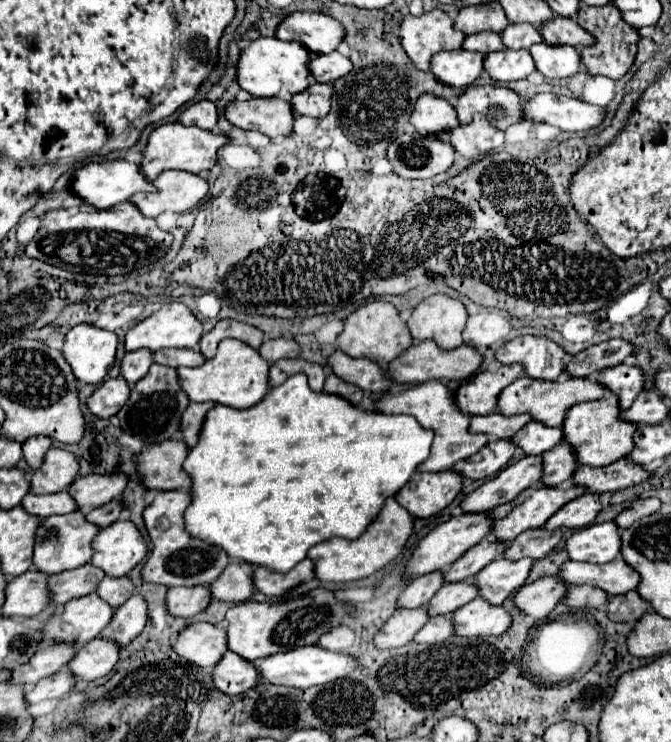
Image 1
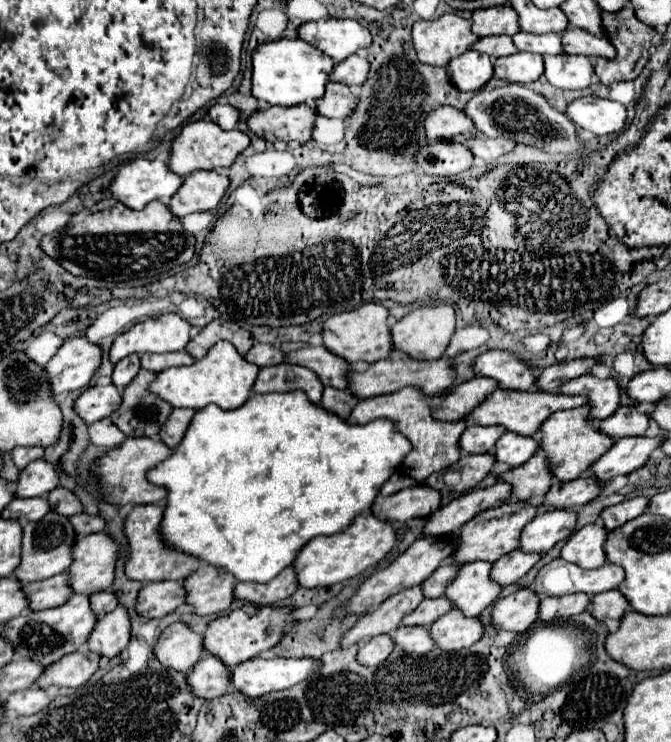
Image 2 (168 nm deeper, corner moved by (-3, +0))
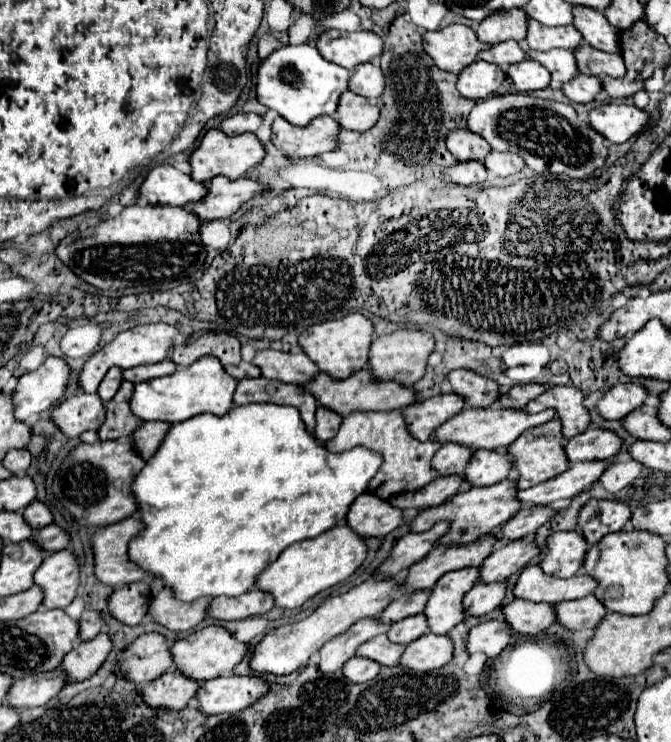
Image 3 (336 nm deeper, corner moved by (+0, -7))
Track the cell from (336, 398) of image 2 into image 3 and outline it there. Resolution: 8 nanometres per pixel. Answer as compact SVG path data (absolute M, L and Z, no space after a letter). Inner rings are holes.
M317 408L317 426L315 426L315 438L321 442L331 440L337 434L337 428L341 426L341 416L337 416L335 412L329 412L327 408Z

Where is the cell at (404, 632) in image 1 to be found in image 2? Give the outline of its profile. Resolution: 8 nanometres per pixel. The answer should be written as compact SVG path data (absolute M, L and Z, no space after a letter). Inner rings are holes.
M376 635L360 645L358 661L368 667L378 665L392 653L392 649L394 649L394 641L390 639L390 635Z

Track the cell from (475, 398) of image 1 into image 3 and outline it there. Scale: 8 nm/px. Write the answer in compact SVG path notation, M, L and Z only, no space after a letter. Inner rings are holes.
M439 394L427 400L419 400L409 404L401 410L405 424L409 428L409 434L413 438L425 442L429 440L431 432L441 426L445 420L453 418L457 412L461 412L465 402L457 394Z

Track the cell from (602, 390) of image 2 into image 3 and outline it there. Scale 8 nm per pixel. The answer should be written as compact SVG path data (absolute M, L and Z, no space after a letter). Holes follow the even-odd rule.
M551 386L521 410L533 414L553 408L557 412L557 418L561 420L563 426L561 432L569 440L589 428L589 412L583 408L581 402L583 402L581 390L571 386Z

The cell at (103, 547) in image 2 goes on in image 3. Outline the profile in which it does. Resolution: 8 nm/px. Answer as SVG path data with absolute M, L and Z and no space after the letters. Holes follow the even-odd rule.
M59 550L49 554L35 570L33 582L43 590L43 608L51 610L69 606L79 590L79 568L73 552Z

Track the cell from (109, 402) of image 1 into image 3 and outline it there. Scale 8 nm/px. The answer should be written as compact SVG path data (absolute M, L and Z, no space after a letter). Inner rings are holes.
M77 392L51 410L51 420L67 438L77 438L81 432L97 430L103 424L105 408L97 394Z

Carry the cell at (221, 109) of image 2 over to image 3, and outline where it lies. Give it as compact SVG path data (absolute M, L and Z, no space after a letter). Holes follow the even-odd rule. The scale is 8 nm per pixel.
M235 114L235 116L229 116L223 120L221 124L221 130L229 136L235 136L235 134L245 134L245 132L255 132L259 126L263 124L263 116L259 114Z

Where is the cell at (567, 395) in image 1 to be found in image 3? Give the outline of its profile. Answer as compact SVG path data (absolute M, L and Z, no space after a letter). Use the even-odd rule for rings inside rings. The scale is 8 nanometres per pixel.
M499 406L463 408L457 416L447 420L445 424L441 424L431 434L431 440L439 442L439 444L455 442L455 444L467 446L471 450L481 450L481 448L483 450L503 450L509 444L513 444L513 440L517 440L517 436L521 436L525 430L535 428L539 424L545 424L551 418L555 418L555 414L551 410L545 410L545 412L539 412L539 414L525 414L521 410L509 410L509 408L499 408Z

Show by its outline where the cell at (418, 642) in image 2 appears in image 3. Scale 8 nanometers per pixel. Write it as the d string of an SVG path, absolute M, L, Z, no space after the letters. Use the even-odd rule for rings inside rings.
M379 634L379 636L363 642L357 648L355 656L369 658L381 666L393 666L393 664L397 664L397 656L401 656L401 648L405 648L405 646L391 644L385 634Z

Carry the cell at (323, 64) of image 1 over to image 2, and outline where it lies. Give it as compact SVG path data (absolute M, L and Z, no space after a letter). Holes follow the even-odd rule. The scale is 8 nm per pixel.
M350 55L332 69L330 81L338 81L350 87L350 85L360 85L366 79L366 75L368 75L368 59Z

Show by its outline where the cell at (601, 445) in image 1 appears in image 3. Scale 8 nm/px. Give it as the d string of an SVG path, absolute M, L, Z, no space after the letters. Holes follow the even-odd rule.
M557 418L531 428L523 432L509 448L507 454L513 458L513 470L517 472L517 490L531 488L539 482L545 482L569 468L569 462L565 462L565 452L563 452L563 436L561 436L561 424Z

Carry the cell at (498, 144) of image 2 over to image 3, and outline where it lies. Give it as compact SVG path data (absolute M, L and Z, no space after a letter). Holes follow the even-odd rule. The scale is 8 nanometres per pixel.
M491 152L487 158L485 158L485 166L489 168L491 174L495 176L511 176L511 174L517 174L523 170L525 162L517 156L517 154L501 154L501 152Z

